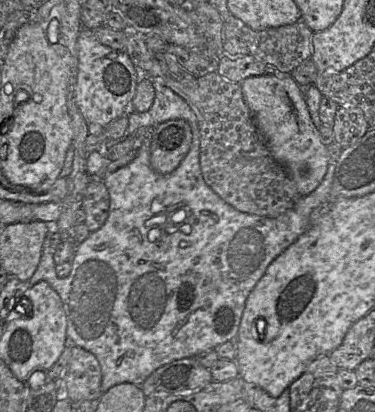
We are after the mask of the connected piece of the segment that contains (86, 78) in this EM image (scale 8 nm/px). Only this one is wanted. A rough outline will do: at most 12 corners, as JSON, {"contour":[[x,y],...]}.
{"contour":[[82,27],[73,100],[104,128],[127,115],[138,84],[128,55]]}

